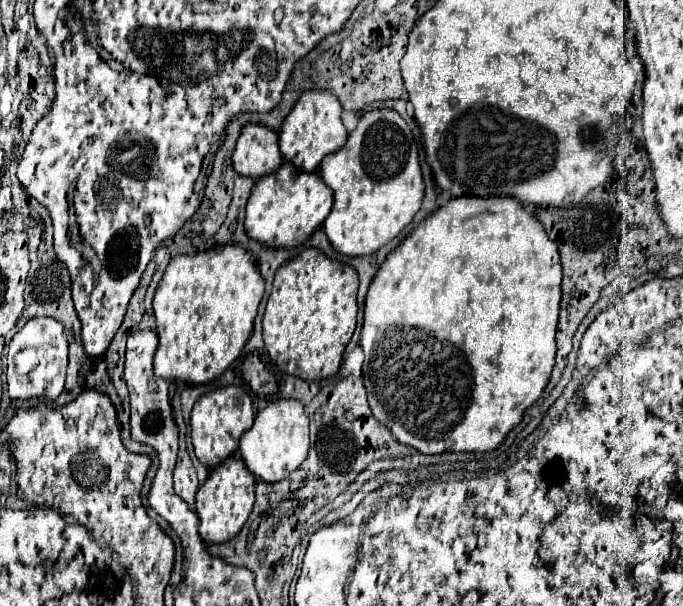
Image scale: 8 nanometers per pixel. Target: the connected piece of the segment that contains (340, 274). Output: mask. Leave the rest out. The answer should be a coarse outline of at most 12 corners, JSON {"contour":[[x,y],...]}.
{"contour":[[318,249],[278,267],[262,319],[276,367],[336,375],[358,273]]}

